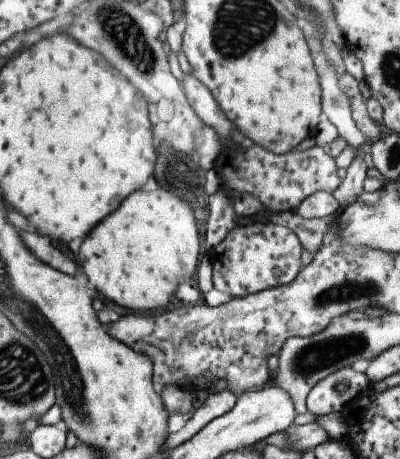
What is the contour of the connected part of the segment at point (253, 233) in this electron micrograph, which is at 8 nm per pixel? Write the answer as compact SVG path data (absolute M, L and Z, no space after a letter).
M274 223L235 225L206 256L212 265L212 287L232 298L254 295L294 281L300 269L302 245L288 227Z

